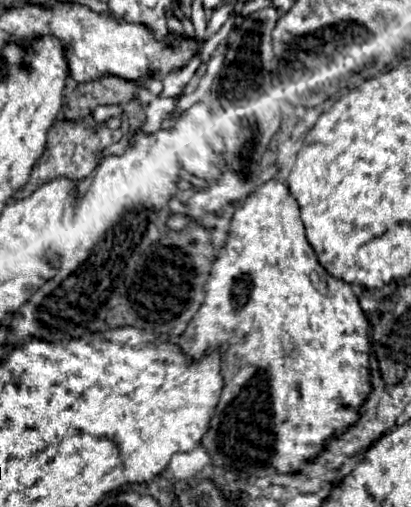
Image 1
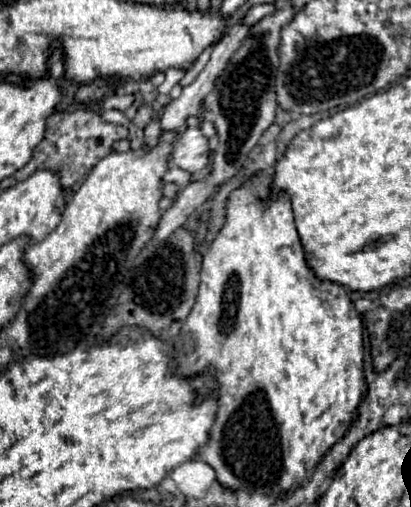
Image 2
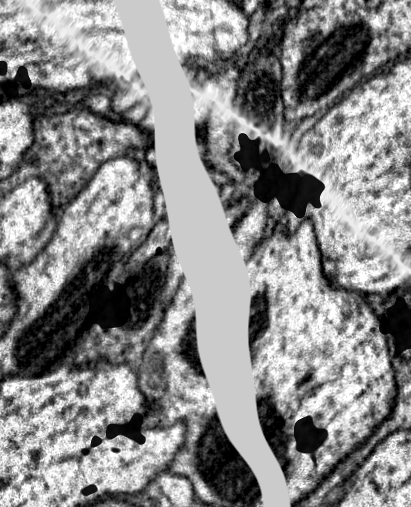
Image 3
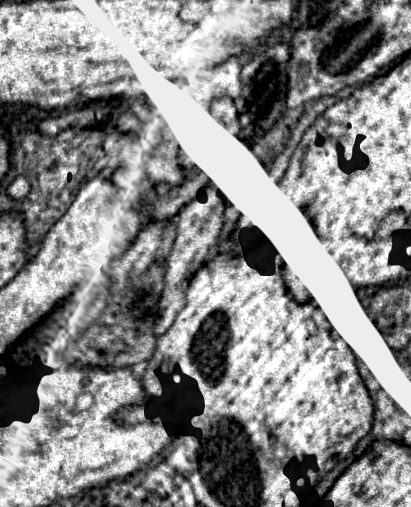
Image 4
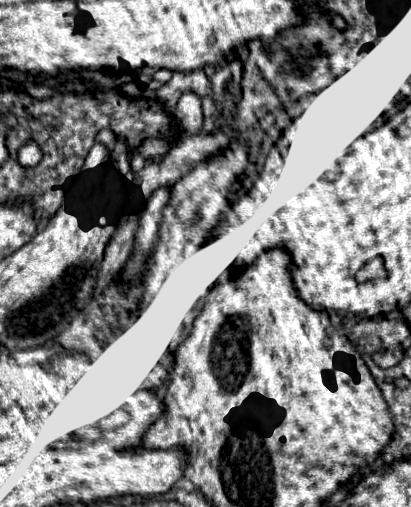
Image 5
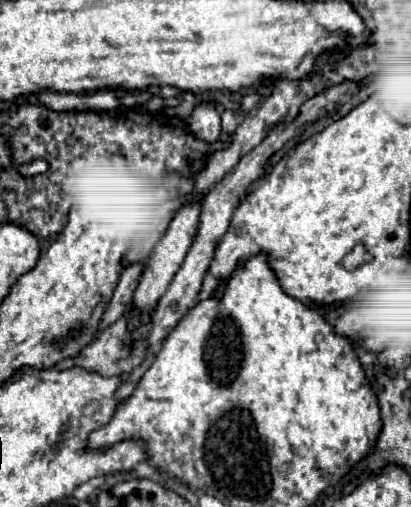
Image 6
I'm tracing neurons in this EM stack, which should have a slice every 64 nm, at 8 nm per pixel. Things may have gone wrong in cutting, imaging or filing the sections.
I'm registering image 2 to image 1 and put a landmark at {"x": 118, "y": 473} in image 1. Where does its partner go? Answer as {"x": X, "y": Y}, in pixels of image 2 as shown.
{"x": 116, "y": 483}

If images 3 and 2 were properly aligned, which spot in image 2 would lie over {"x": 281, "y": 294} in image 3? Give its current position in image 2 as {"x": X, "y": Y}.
{"x": 253, "y": 291}

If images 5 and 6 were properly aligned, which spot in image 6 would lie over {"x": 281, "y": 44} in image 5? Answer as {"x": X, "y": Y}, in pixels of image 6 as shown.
{"x": 310, "y": 64}

